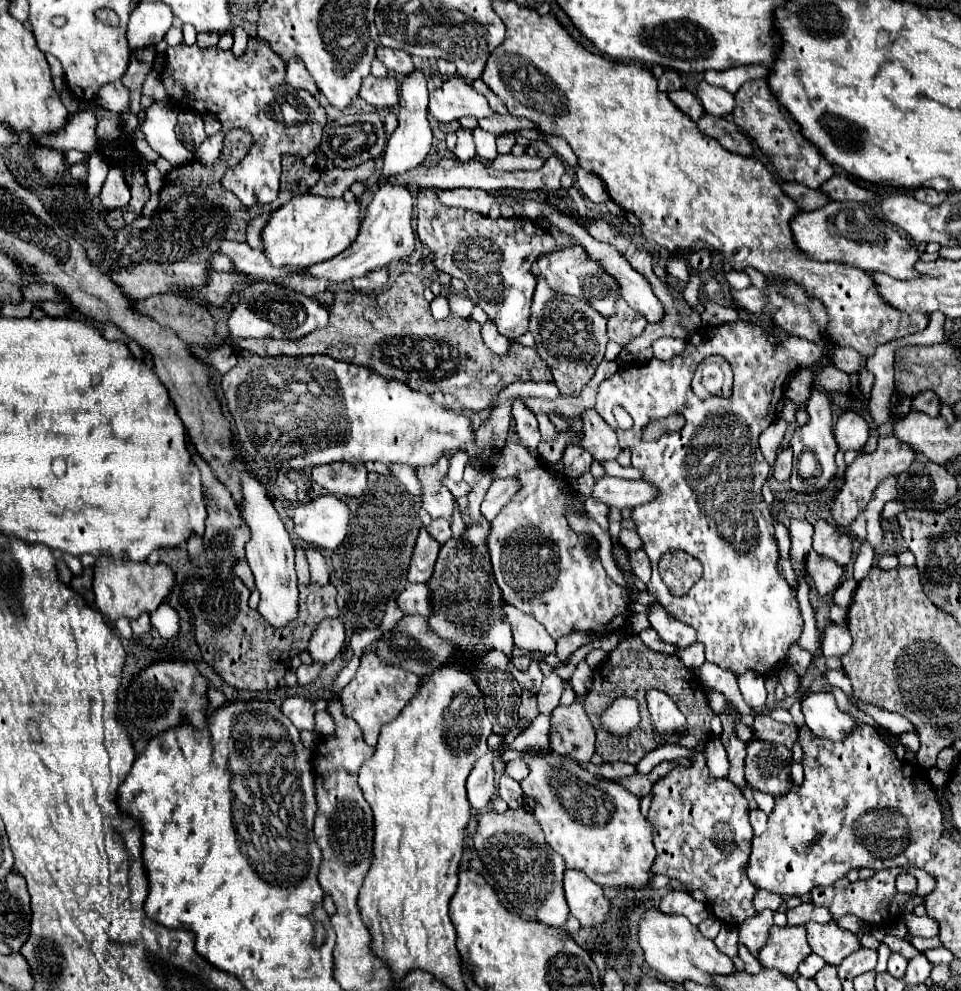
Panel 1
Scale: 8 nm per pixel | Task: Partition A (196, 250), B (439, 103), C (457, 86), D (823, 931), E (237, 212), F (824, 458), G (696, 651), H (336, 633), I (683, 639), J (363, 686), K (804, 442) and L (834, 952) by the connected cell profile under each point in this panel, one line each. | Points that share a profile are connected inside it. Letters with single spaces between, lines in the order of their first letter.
A E
B C
D L
F K
G
H
I
J

